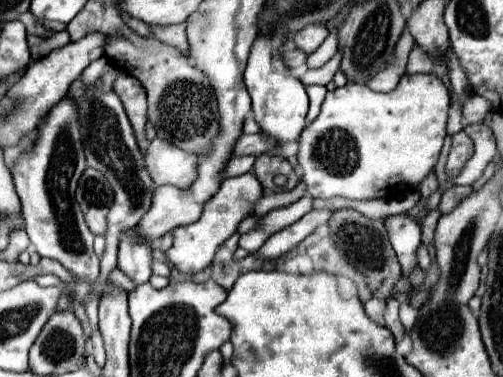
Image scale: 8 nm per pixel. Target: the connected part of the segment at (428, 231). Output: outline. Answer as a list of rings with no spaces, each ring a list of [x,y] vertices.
[[[435,208],[435,210],[431,210],[431,212],[423,218],[421,232],[423,232],[423,244],[425,244],[425,246],[433,244],[433,238],[435,238],[435,226],[437,226],[439,216],[441,216],[441,212],[439,212],[439,208]]]

